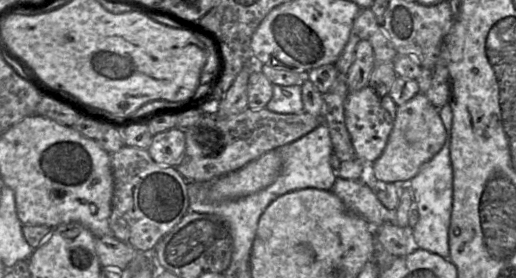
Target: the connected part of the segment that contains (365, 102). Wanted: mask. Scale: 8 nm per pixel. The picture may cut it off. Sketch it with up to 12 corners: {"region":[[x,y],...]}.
{"region":[[369,86],[348,92],[344,116],[356,158],[372,164],[397,105]]}

